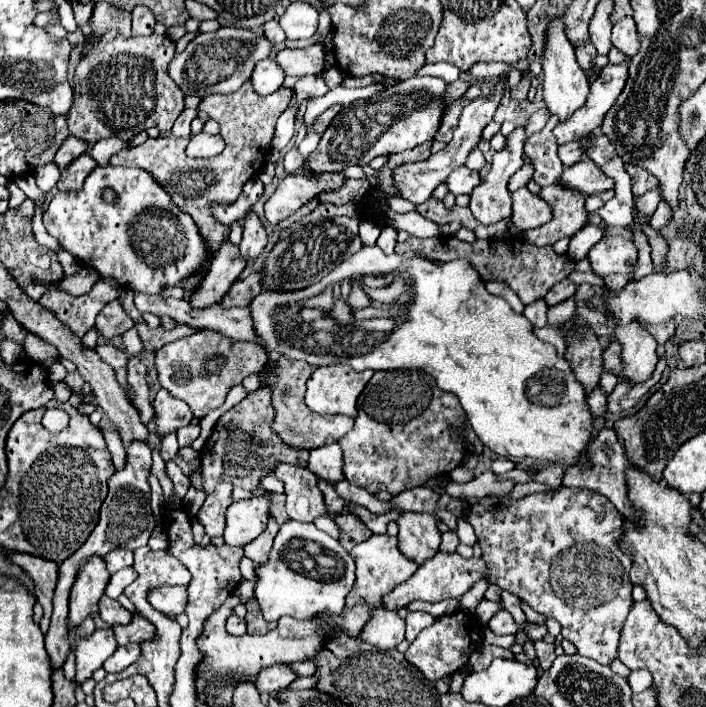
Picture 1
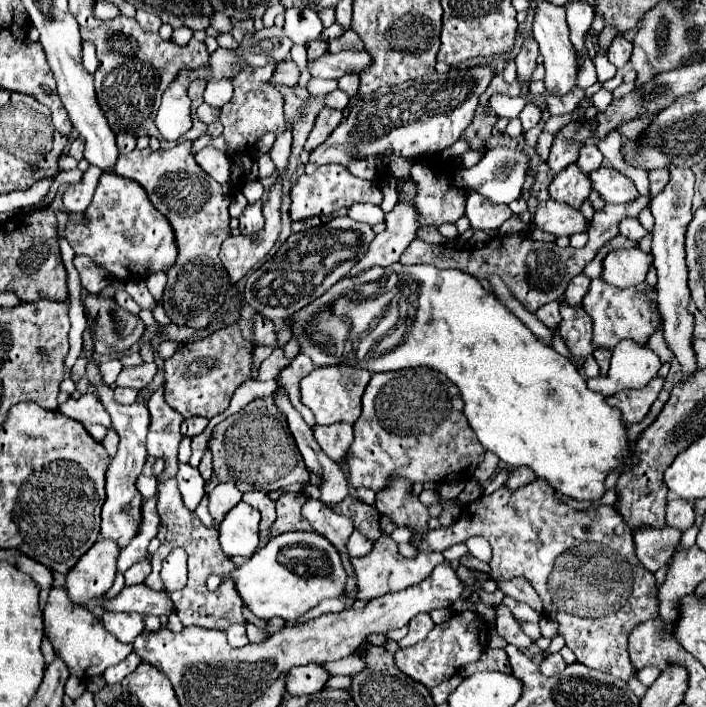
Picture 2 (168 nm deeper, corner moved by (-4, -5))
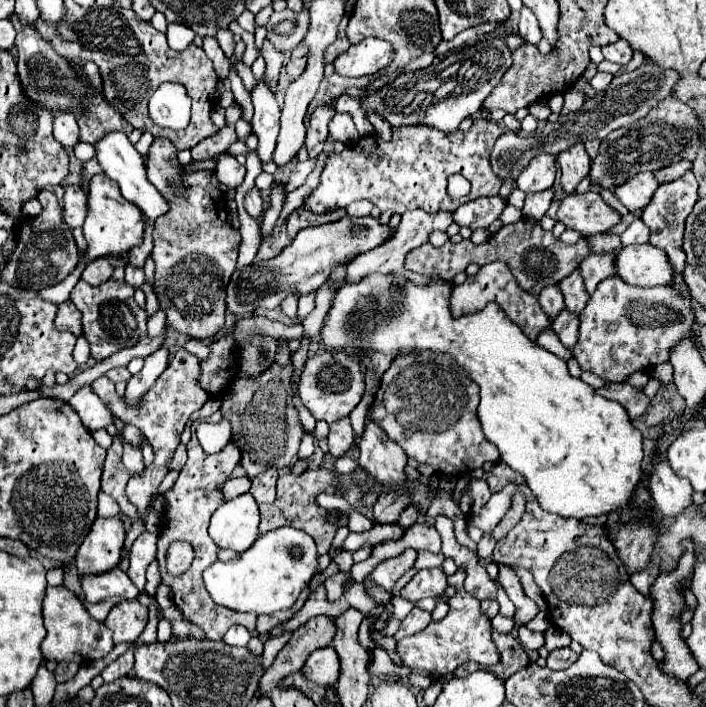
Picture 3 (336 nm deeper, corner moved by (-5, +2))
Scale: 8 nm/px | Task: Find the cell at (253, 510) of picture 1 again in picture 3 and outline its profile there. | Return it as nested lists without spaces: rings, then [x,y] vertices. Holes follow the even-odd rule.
[[[251,494],[227,500],[211,518],[209,536],[219,548],[245,552],[259,538],[259,504]]]

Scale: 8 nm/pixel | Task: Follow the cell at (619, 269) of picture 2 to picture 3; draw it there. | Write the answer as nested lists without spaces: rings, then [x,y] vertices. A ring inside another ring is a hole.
[[[651,244],[619,248],[615,268],[617,276],[633,286],[669,286],[673,278],[667,254]]]

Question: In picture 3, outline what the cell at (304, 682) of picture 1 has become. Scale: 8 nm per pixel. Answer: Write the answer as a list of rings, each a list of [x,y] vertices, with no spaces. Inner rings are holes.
[[[375,648],[373,653],[375,655],[374,662],[367,666],[367,671],[371,676],[386,676],[394,672],[399,678],[411,673],[422,673],[424,676],[433,678],[433,676],[429,676],[427,672],[413,672],[413,670],[409,670],[406,666],[397,666],[390,660],[387,652],[382,649]]]

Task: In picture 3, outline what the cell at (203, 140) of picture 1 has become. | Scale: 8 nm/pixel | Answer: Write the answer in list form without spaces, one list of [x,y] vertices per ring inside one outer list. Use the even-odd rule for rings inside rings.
[[[223,152],[223,154],[217,154],[213,160],[215,160],[215,176],[221,184],[225,184],[229,188],[237,188],[243,182],[245,166],[241,166],[235,160],[235,156]]]

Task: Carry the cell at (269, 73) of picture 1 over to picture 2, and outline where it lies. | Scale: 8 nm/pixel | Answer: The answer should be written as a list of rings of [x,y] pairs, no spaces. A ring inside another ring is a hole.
[[[290,59],[288,61],[282,61],[278,65],[278,69],[276,69],[276,73],[272,75],[272,81],[274,83],[286,85],[286,87],[294,87],[298,83],[298,79],[300,79],[300,71],[298,71],[296,63],[290,61]]]

